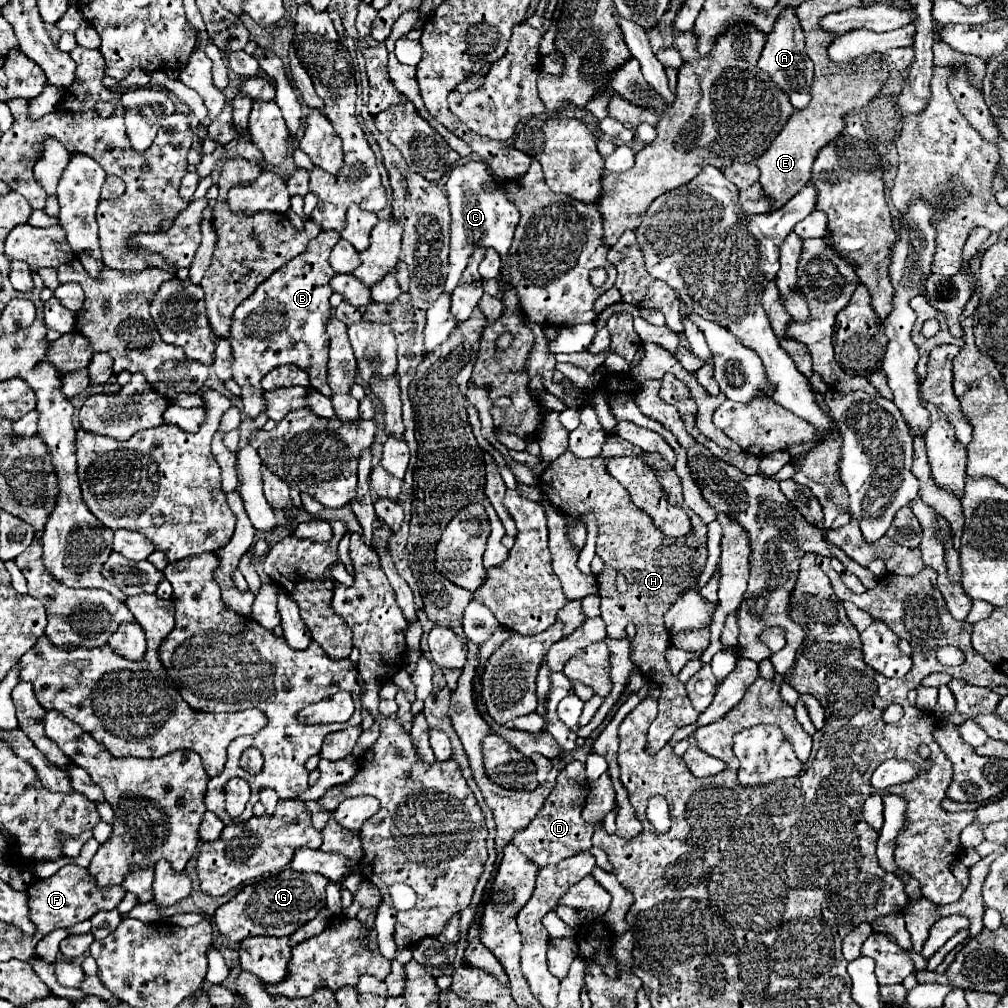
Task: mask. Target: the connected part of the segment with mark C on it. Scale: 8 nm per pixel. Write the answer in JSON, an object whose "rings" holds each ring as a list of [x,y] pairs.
{"rings":[[[470,160],[462,166],[456,166],[450,172],[450,178],[446,182],[448,190],[448,202],[450,202],[450,212],[452,212],[452,238],[450,238],[450,264],[448,264],[448,278],[446,278],[446,294],[452,294],[464,268],[470,258],[470,254],[478,246],[488,246],[498,250],[502,261],[501,279],[504,282],[504,294],[502,294],[503,304],[516,310],[516,314],[522,314],[520,301],[516,290],[510,286],[510,262],[508,262],[508,250],[512,244],[514,230],[520,220],[520,212],[512,200],[506,196],[506,188],[500,184],[498,190],[484,190],[484,184],[488,182],[500,182],[500,178],[494,174],[492,166],[484,160]]]}

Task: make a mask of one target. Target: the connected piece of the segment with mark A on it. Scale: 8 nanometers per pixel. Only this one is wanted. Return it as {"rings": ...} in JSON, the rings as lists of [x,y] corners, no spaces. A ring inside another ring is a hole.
{"rings":[[[786,8],[782,10],[782,14],[776,18],[774,30],[770,32],[766,46],[762,50],[762,56],[758,60],[758,68],[768,72],[774,80],[774,84],[778,84],[782,90],[792,92],[792,90],[808,90],[810,82],[812,82],[812,62],[806,54],[804,48],[804,32],[802,26],[796,18],[796,10],[794,8]]]}

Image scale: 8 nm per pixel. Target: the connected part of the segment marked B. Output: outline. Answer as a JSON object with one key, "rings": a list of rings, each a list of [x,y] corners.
{"rings":[[[322,230],[314,240],[308,242],[306,252],[290,260],[286,266],[276,270],[266,278],[252,296],[248,296],[232,316],[232,352],[234,352],[234,382],[242,388],[244,414],[256,418],[266,412],[262,402],[262,384],[260,380],[274,368],[292,364],[310,374],[310,386],[320,394],[330,398],[328,376],[328,348],[330,338],[326,334],[326,322],[332,314],[330,296],[330,278],[334,276],[332,266],[328,264],[330,250],[340,240],[336,230]]]}

